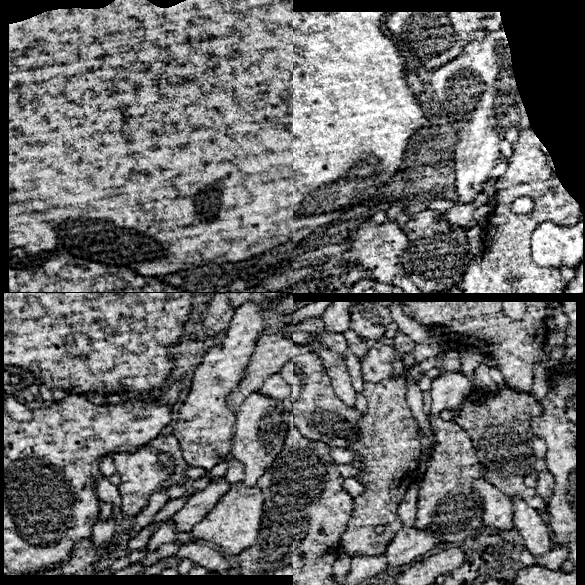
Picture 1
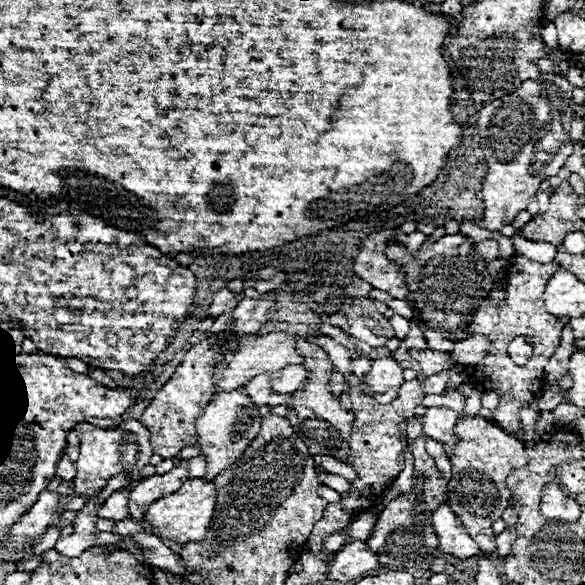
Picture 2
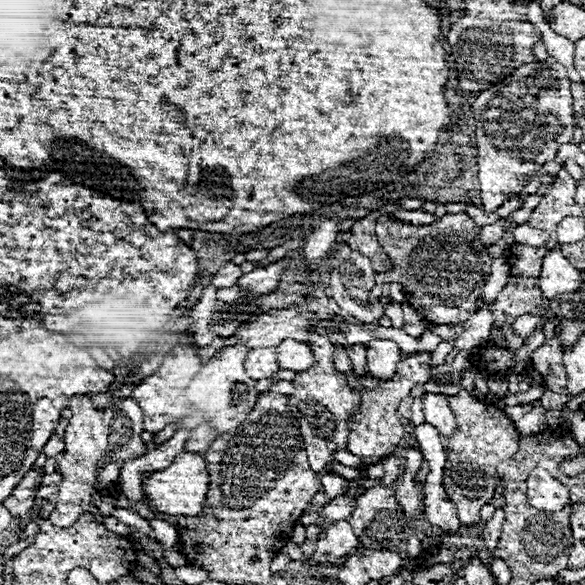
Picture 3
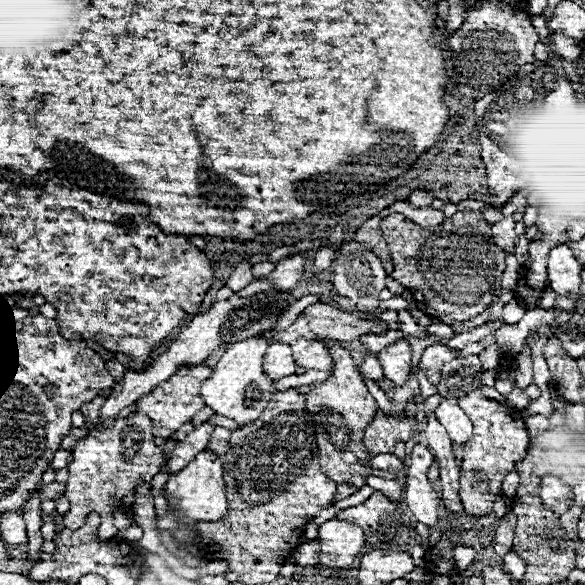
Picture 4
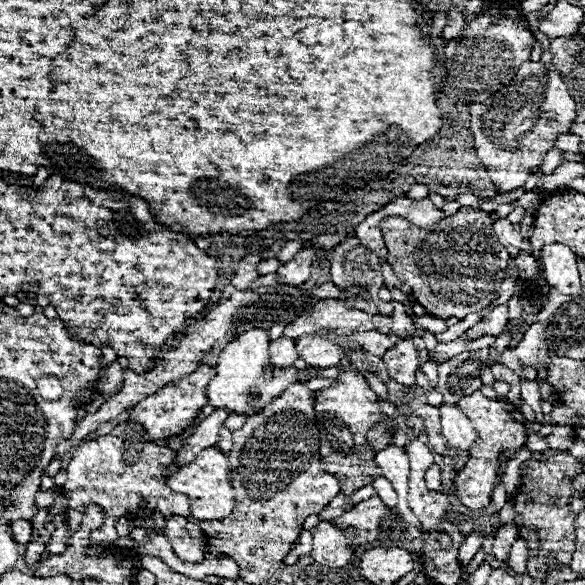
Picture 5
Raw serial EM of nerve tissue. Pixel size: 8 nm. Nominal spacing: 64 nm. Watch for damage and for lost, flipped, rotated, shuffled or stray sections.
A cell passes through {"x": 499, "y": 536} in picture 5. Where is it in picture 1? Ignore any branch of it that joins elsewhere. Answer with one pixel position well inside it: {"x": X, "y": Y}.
{"x": 544, "y": 487}

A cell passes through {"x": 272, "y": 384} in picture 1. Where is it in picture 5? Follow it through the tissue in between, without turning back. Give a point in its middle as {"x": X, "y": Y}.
{"x": 283, "y": 352}

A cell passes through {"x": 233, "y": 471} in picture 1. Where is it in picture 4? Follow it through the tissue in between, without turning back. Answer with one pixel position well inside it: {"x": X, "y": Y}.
{"x": 220, "y": 444}

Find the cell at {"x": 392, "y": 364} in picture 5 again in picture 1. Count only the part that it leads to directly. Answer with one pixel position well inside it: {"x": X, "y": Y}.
{"x": 378, "y": 366}

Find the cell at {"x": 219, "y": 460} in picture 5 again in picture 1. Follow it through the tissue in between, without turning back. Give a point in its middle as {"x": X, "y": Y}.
{"x": 234, "y": 524}

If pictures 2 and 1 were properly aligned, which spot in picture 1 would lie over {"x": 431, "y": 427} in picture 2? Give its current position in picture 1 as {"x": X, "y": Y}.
{"x": 445, "y": 399}

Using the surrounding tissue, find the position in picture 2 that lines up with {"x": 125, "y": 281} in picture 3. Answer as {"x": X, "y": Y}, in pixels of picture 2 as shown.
{"x": 130, "y": 306}

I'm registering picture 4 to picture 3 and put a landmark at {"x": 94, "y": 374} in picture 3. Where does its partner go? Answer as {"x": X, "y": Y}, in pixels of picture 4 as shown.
{"x": 104, "y": 380}

